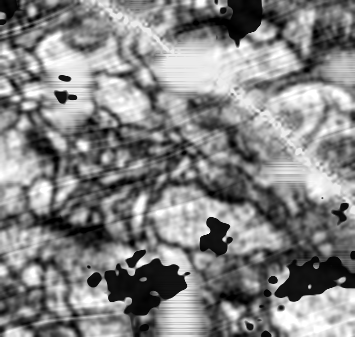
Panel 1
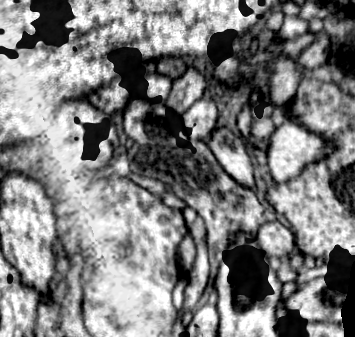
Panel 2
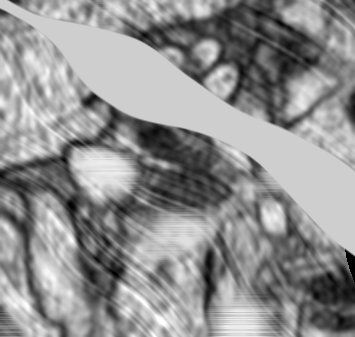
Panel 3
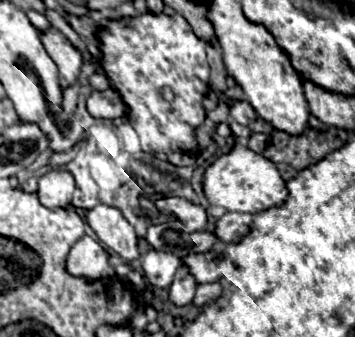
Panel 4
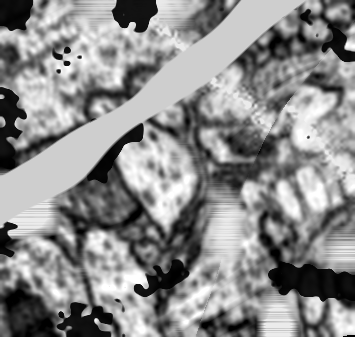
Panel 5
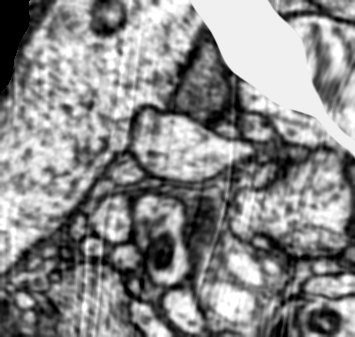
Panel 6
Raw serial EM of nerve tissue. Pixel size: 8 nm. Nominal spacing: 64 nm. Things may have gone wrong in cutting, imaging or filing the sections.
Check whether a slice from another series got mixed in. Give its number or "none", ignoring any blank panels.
1

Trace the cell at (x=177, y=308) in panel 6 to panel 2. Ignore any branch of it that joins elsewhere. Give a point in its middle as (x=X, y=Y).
(x=229, y=147)

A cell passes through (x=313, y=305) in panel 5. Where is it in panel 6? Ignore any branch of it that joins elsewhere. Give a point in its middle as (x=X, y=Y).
(x=336, y=286)

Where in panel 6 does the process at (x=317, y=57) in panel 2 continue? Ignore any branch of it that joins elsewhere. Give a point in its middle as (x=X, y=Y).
(x=27, y=322)

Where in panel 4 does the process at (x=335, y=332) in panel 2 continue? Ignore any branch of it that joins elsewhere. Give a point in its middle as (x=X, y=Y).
(x=3, y=113)

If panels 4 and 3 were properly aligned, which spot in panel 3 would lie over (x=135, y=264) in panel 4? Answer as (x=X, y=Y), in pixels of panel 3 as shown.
(x=243, y=94)

